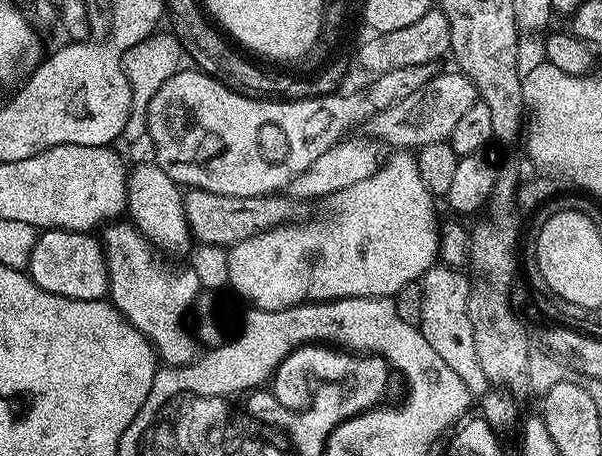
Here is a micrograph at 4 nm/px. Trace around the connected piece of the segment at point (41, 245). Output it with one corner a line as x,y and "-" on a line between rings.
46,230
37,237
34,252
30,252
27,275
38,288
54,292
54,296
66,296
70,300
98,302
108,298
108,269
104,259
104,247
99,237
83,230

